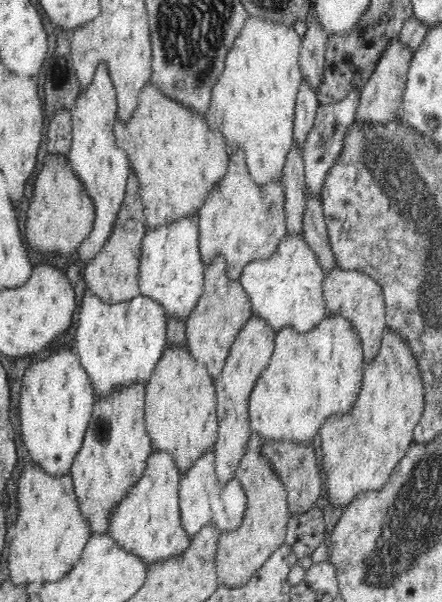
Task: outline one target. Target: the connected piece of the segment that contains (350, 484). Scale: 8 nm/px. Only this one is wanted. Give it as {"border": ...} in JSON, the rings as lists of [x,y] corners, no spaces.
{"border":[[[385,327],[379,353],[364,365],[363,379],[359,395],[353,403],[353,409],[345,415],[331,415],[323,421],[317,439],[321,439],[321,465],[327,475],[327,499],[325,503],[345,508],[355,497],[365,491],[379,491],[389,483],[393,469],[406,457],[409,445],[414,441],[413,432],[424,411],[424,385],[421,379],[415,354],[408,347],[405,338]]]}

